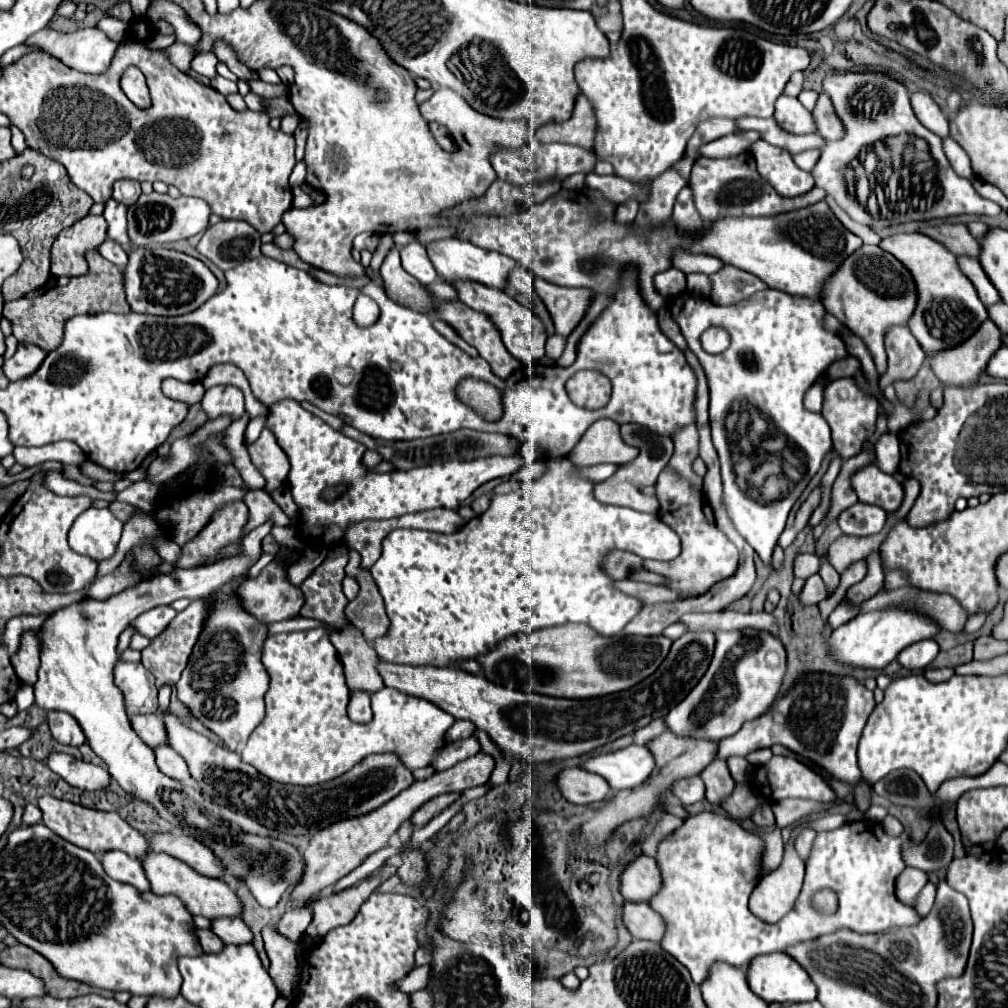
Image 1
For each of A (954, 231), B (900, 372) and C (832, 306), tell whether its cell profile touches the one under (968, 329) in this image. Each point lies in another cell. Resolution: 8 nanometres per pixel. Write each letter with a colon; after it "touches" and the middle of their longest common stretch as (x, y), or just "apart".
A: touches (938, 242)
B: touches (916, 339)
C: touches (909, 272)

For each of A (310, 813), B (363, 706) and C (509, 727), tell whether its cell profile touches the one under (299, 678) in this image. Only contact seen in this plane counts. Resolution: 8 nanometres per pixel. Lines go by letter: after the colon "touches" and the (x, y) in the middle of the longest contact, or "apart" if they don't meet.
A: touches (325, 781)
B: touches (357, 721)
C: touches (422, 698)

